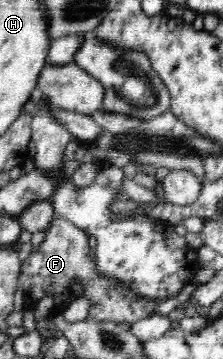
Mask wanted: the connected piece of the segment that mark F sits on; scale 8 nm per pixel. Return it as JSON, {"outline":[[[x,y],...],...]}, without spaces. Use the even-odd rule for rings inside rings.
{"outline":[[[53,217],[46,236],[38,248],[31,251],[29,257],[22,263],[18,286],[23,288],[25,297],[32,303],[39,303],[48,294],[53,298],[55,305],[51,308],[49,316],[62,313],[73,299],[85,298],[90,301],[87,319],[104,322],[112,321],[132,326],[142,318],[156,315],[158,302],[151,297],[143,297],[124,287],[118,279],[100,275],[96,271],[96,253],[90,249],[89,235],[85,230],[78,228],[74,223],[64,217]],[[72,286],[80,286],[82,292],[76,295]]]}

